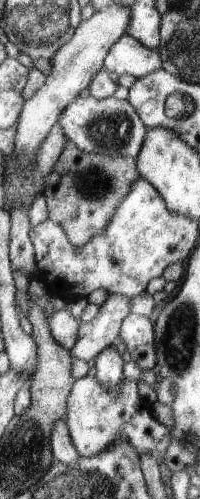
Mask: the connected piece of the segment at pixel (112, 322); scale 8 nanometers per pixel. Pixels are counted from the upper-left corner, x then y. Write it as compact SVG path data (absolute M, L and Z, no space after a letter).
M109 294L99 306L96 318L79 326L76 344L69 350L71 356L92 360L107 346L118 344L123 320L131 313L131 299L127 296Z

